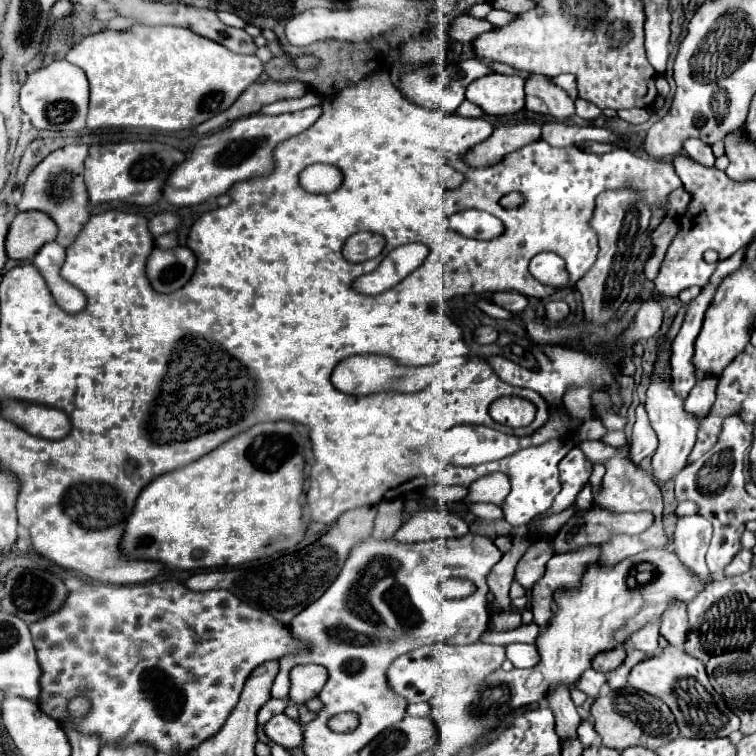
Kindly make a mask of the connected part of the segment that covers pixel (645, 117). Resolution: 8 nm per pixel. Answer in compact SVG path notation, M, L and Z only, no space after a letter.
M645 108L624 109L624 111L618 111L618 117L622 117L624 121L628 121L628 123L633 125L648 121L650 116L651 110Z

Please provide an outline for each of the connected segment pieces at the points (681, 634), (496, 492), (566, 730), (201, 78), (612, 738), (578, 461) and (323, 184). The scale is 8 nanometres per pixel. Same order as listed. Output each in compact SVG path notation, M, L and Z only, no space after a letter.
M672 603L668 607L668 615L664 615L660 625L660 635L674 647L682 647L686 643L688 635L688 617L686 617L686 605L684 603Z
M492 473L486 477L480 477L468 487L468 495L464 499L466 505L470 503L494 503L502 505L506 495L510 493L510 481L504 473Z
M556 691L556 695L552 695L552 699L548 699L546 703L556 717L556 733L560 737L560 743L576 737L580 715L576 711L576 705L570 699L570 691Z
M168 25L100 31L76 43L66 59L84 69L90 81L88 129L190 129L226 111L264 71L264 63L256 55L232 53L190 29Z
M620 689L596 699L592 705L592 717L594 717L594 727L600 741L606 747L612 747L618 751L624 751L634 745L640 745L646 749L658 749L660 745L666 745L680 737L680 729L668 705L662 699L638 689Z
M574 447L562 461L560 461L560 481L562 491L556 497L550 511L560 511L560 507L568 507L568 503L574 503L576 495L582 491L582 487L588 483L592 475L592 463L586 459L586 455Z
M314 164L308 166L299 175L301 186L311 193L330 193L342 183L341 171L331 165Z

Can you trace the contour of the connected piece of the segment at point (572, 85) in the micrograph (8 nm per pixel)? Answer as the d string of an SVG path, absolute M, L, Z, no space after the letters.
M558 75L558 77L552 77L552 83L558 85L560 89L564 89L572 99L578 97L578 89L576 89L576 77L574 75Z

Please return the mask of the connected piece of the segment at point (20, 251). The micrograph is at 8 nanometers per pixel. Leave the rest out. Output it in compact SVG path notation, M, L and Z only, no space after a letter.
M42 211L18 213L6 235L6 255L16 261L34 257L42 245L56 239L56 223Z

